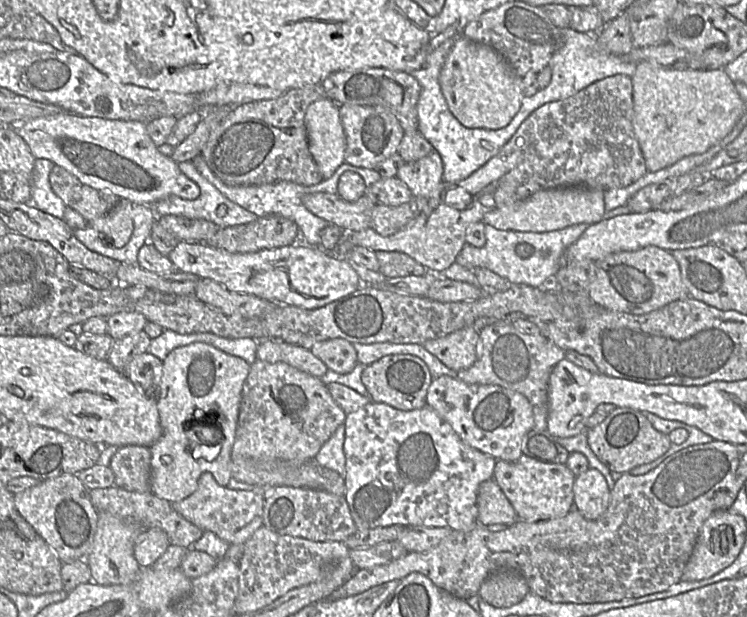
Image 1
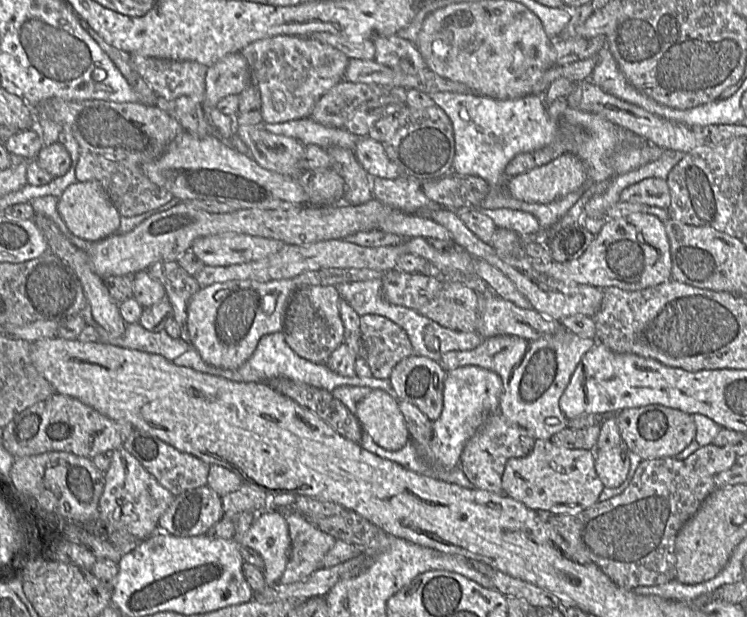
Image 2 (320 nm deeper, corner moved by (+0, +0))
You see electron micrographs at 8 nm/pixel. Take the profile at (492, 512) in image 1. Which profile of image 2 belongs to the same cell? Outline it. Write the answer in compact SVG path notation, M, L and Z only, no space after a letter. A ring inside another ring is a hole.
M498 411L490 415L467 441L461 454L460 467L473 488L500 494L507 461L527 456L532 451L535 441L525 428L510 422Z

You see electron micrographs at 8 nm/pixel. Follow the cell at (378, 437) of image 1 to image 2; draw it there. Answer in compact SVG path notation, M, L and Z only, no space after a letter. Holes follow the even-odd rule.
M465 366L447 371L441 416L433 422L433 436L430 444L416 445L419 454L428 461L437 462L447 469L460 466L461 454L467 441L490 415L499 411L502 391L502 379L493 371L477 366Z

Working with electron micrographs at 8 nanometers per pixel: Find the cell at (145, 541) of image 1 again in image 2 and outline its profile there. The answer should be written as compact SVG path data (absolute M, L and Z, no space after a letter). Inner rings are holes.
M204 485L175 496L160 517L157 531L178 537L199 536L223 516L222 497Z

